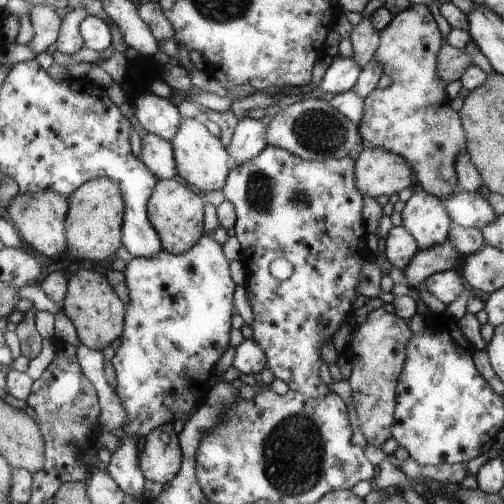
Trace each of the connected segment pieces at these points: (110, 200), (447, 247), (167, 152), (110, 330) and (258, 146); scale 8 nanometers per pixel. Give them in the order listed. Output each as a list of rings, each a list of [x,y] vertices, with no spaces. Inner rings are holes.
[[[108,177],[85,182],[70,196],[71,208],[66,220],[67,254],[72,260],[102,262],[116,255],[122,245],[122,228],[126,202],[122,188]]]
[[[446,239],[430,249],[419,250],[402,271],[404,282],[407,280],[408,286],[418,288],[421,282],[434,273],[458,270],[462,258],[463,254],[455,247],[452,239]]]
[[[148,133],[141,139],[140,158],[152,170],[156,178],[174,178],[178,176],[173,146],[170,141]]]
[[[94,270],[72,271],[68,277],[67,296],[60,301],[64,314],[76,327],[78,338],[86,348],[104,352],[108,344],[112,344],[118,336],[123,336],[124,302],[116,294],[114,287],[106,276],[98,276]]]
[[[247,116],[238,121],[228,150],[236,164],[241,165],[258,156],[268,144],[267,126],[260,119]]]

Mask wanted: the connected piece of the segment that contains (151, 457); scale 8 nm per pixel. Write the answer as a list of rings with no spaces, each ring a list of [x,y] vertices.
[[[172,423],[159,426],[145,438],[144,450],[139,456],[139,465],[150,480],[165,485],[174,480],[182,469],[184,453]]]

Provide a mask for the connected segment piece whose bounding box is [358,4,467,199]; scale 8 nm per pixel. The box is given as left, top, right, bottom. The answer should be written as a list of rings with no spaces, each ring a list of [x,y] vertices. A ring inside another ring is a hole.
[[[412,5],[392,16],[387,27],[379,31],[381,43],[375,56],[383,66],[383,74],[392,78],[387,88],[374,88],[364,98],[364,112],[358,125],[363,144],[380,147],[396,153],[408,161],[416,183],[439,199],[446,199],[457,190],[457,159],[467,154],[467,138],[459,112],[450,107],[451,100],[445,91],[446,83],[438,74],[438,54],[444,39],[426,5]]]

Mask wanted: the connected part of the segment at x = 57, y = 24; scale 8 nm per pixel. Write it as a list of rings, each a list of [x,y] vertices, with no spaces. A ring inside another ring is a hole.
[[[33,5],[30,9],[35,35],[29,46],[37,56],[58,40],[59,30],[62,28],[62,13],[44,5]]]

